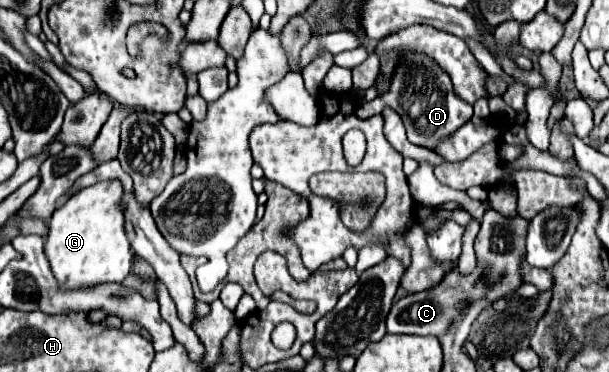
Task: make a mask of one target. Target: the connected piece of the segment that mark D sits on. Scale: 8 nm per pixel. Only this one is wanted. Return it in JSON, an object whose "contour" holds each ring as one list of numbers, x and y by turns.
{"contour":[[422,54,408,56,406,62,402,62,402,66,396,68,390,90,372,102,360,104,356,108,356,116,366,118,366,116,380,114,386,106,392,108,394,112,398,112,398,116,402,118,408,140,412,144,424,146,428,150,436,150,440,140,452,136,460,126,464,126,472,118,472,106,466,104,464,100,460,100,452,92,452,82,450,82,448,74,444,74,436,62,432,62,430,58,426,58]]}

